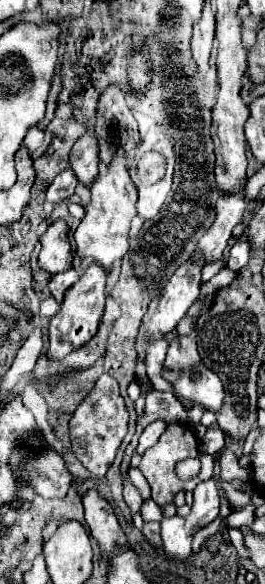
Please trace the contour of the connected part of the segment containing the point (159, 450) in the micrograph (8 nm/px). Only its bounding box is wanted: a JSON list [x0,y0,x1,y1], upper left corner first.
[139,424,215,506]

